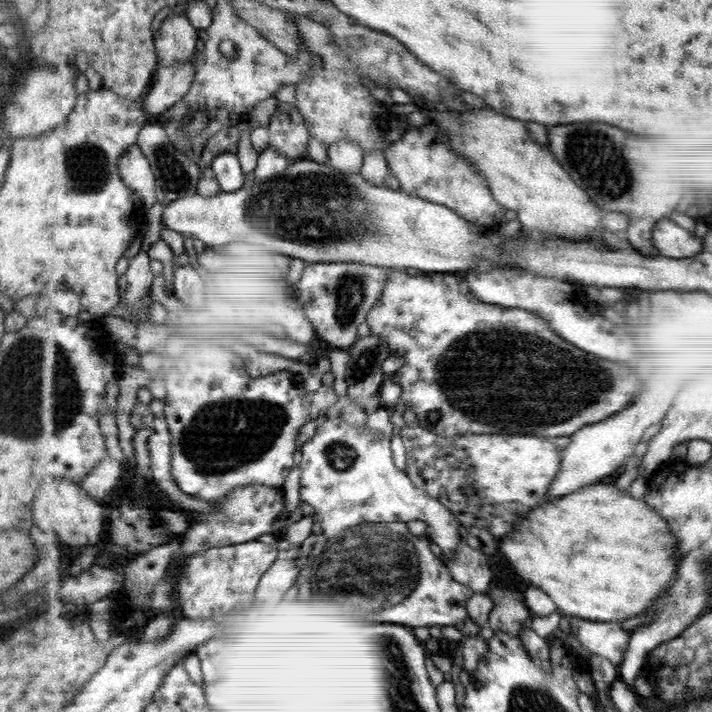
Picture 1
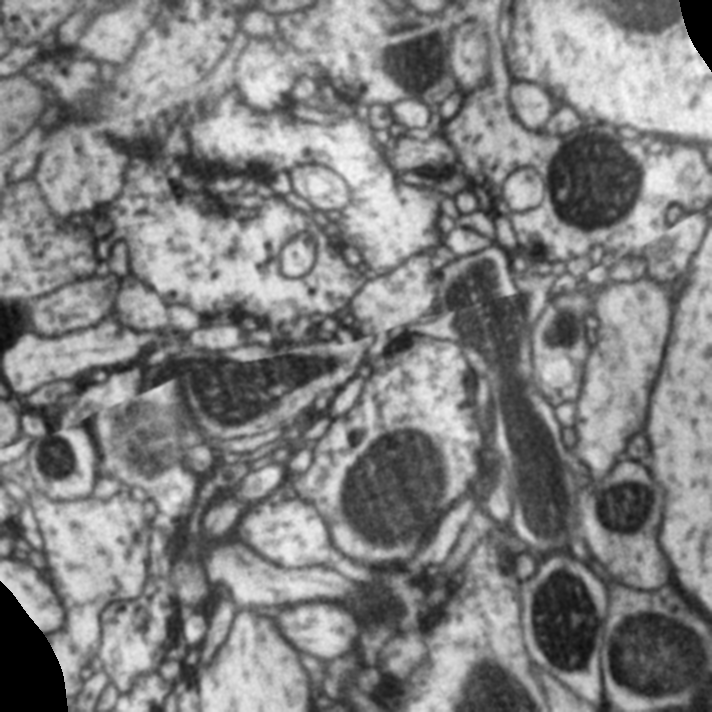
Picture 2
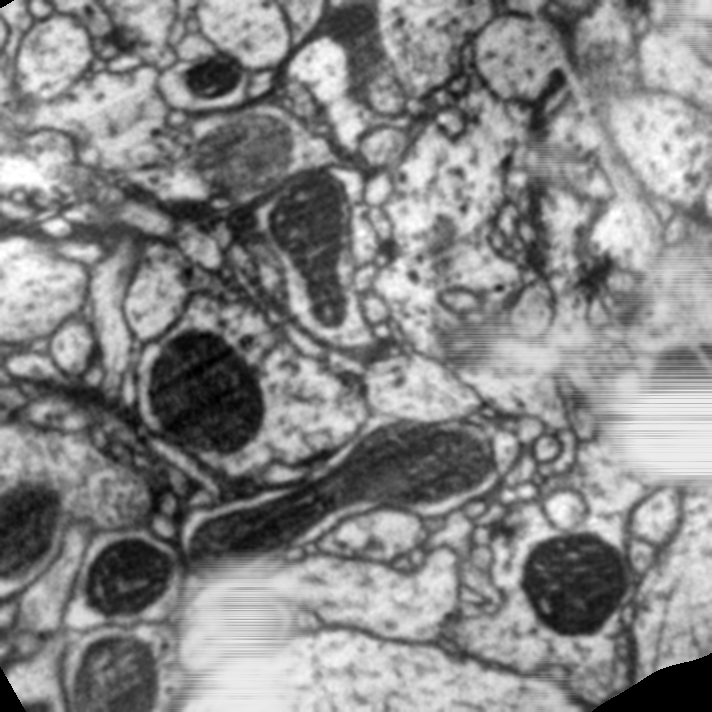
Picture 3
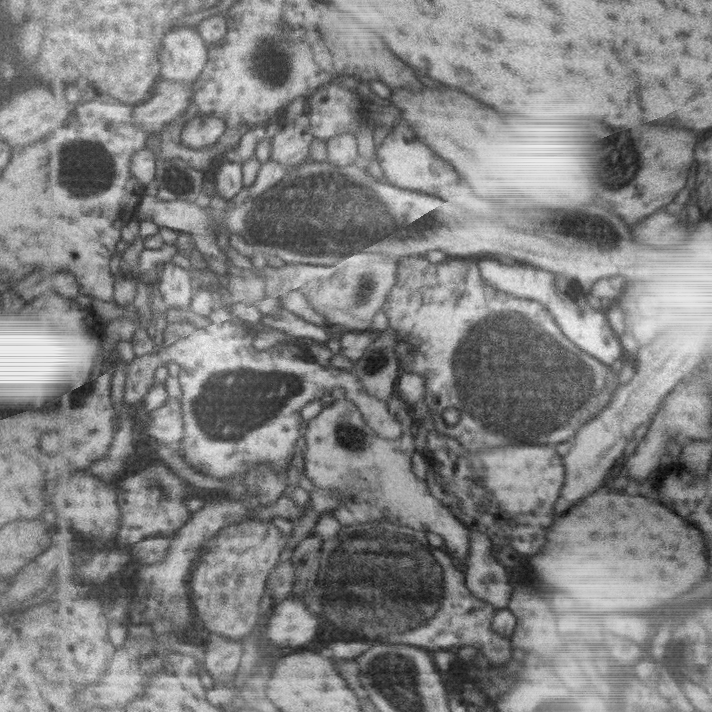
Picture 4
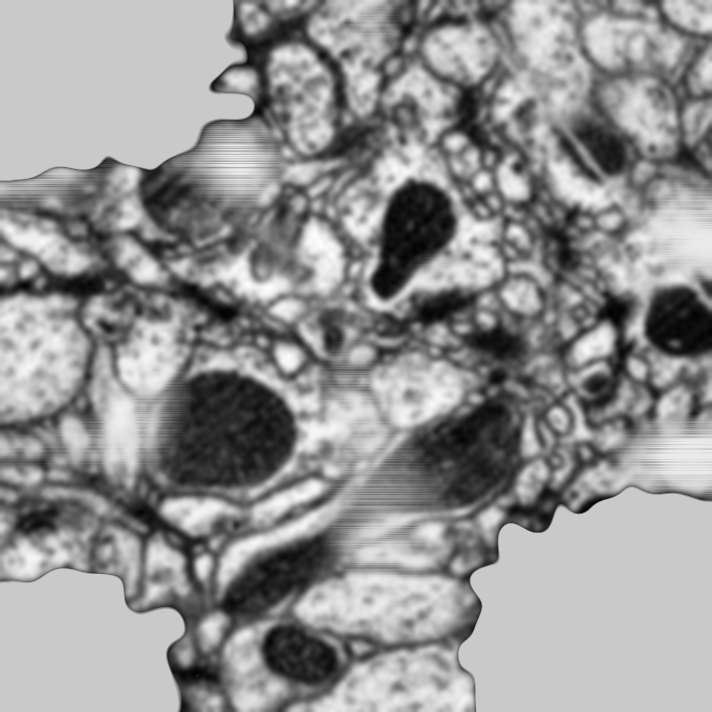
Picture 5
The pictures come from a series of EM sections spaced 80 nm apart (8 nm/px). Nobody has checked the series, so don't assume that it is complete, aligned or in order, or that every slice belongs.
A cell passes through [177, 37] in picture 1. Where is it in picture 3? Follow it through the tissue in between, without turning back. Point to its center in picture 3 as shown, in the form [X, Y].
[653, 520]

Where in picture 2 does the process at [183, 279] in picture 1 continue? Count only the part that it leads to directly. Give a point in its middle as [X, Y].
[325, 191]

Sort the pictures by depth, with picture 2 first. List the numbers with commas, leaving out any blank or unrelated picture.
2, 3, 5, 4, 1

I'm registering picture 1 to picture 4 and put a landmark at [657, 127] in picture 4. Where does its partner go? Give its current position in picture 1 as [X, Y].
[641, 145]

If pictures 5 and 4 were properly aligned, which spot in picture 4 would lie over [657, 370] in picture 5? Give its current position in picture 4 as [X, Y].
[134, 155]

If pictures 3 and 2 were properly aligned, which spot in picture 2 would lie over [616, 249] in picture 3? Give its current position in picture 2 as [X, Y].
[272, 88]

